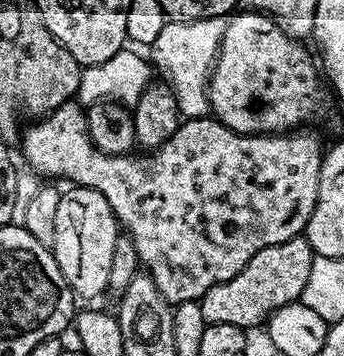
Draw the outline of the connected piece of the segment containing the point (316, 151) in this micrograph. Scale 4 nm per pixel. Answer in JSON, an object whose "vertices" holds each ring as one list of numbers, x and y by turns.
{"vertices":[[67,103,53,109,45,117,35,120,30,130,23,132,20,137,20,150,26,156,26,161,34,173,46,179,58,179,54,177,67,177,70,183,75,186,83,185,89,189,100,191,104,199,108,199,108,207,112,207,114,217,118,220,119,226,130,236,132,243,138,252,138,260,141,268,149,273,150,278,156,283,160,295,164,300,170,302,171,306,182,304,185,301,201,302,202,296,216,283,224,283,240,271,252,259,252,255,259,253,264,247,272,247,276,243,284,243,288,239,299,236,305,230,308,219,316,207,316,191,318,190,318,180,320,179,320,167,324,156,324,145,318,142,318,137,310,131,291,131,288,133,259,133,251,135,249,133,237,133,213,116,192,117,183,120,179,124,177,131,156,150,147,152,146,157,137,157,137,152,131,151,122,153,119,157,110,157,107,153,100,152,99,149,90,142,90,132,86,126,86,114,83,106,77,103]]}

